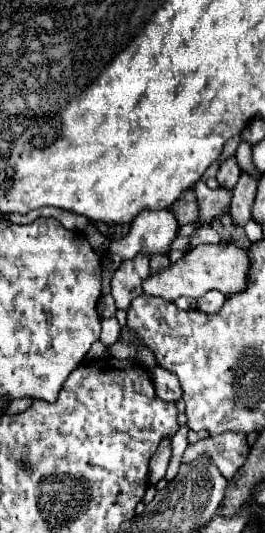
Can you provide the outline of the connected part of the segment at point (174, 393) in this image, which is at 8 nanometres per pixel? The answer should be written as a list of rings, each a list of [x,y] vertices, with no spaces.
[[[154,367],[152,369],[152,383],[154,383],[154,391],[156,397],[164,399],[164,401],[178,401],[182,397],[182,389],[178,387],[178,379],[174,379],[174,375],[162,371],[162,367]]]

